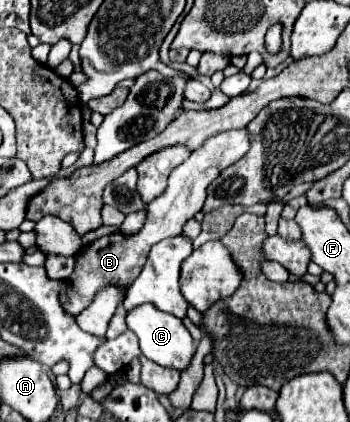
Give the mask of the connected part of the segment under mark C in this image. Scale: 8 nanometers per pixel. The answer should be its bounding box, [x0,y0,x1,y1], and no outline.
[126,304,196,370]

